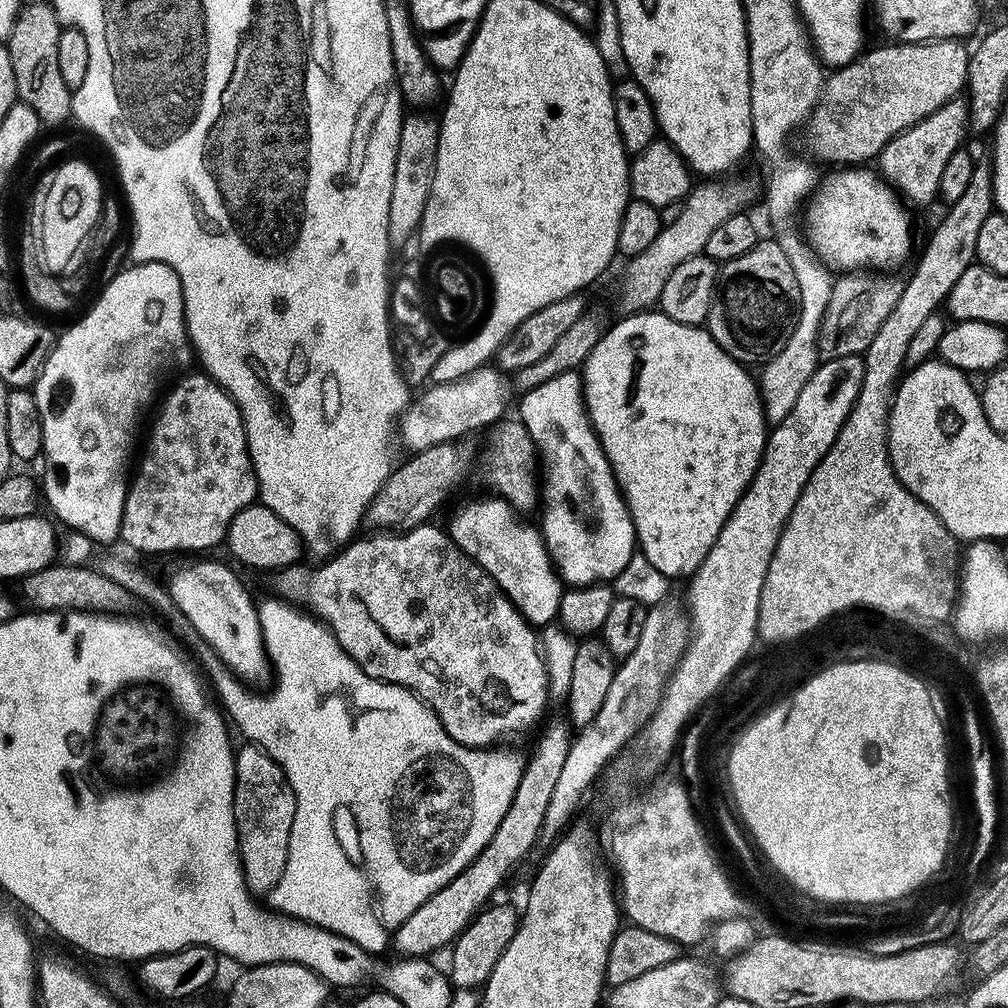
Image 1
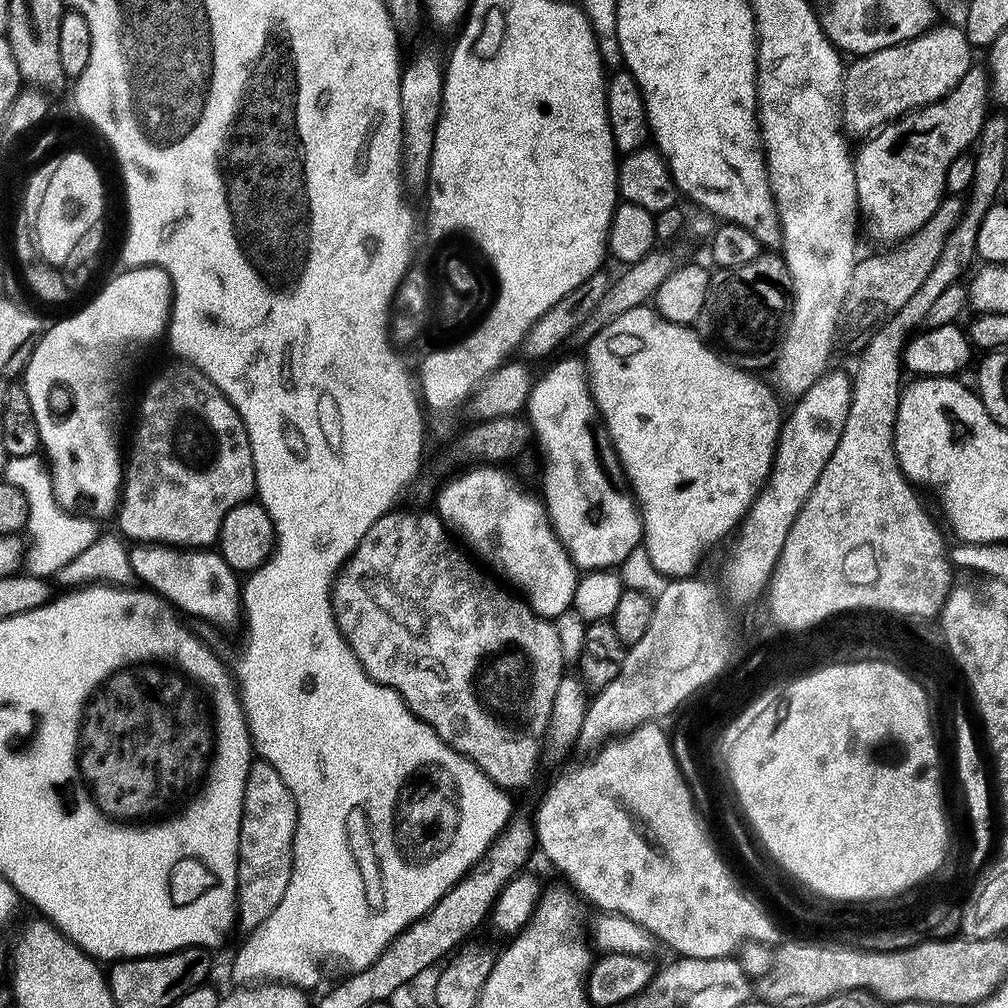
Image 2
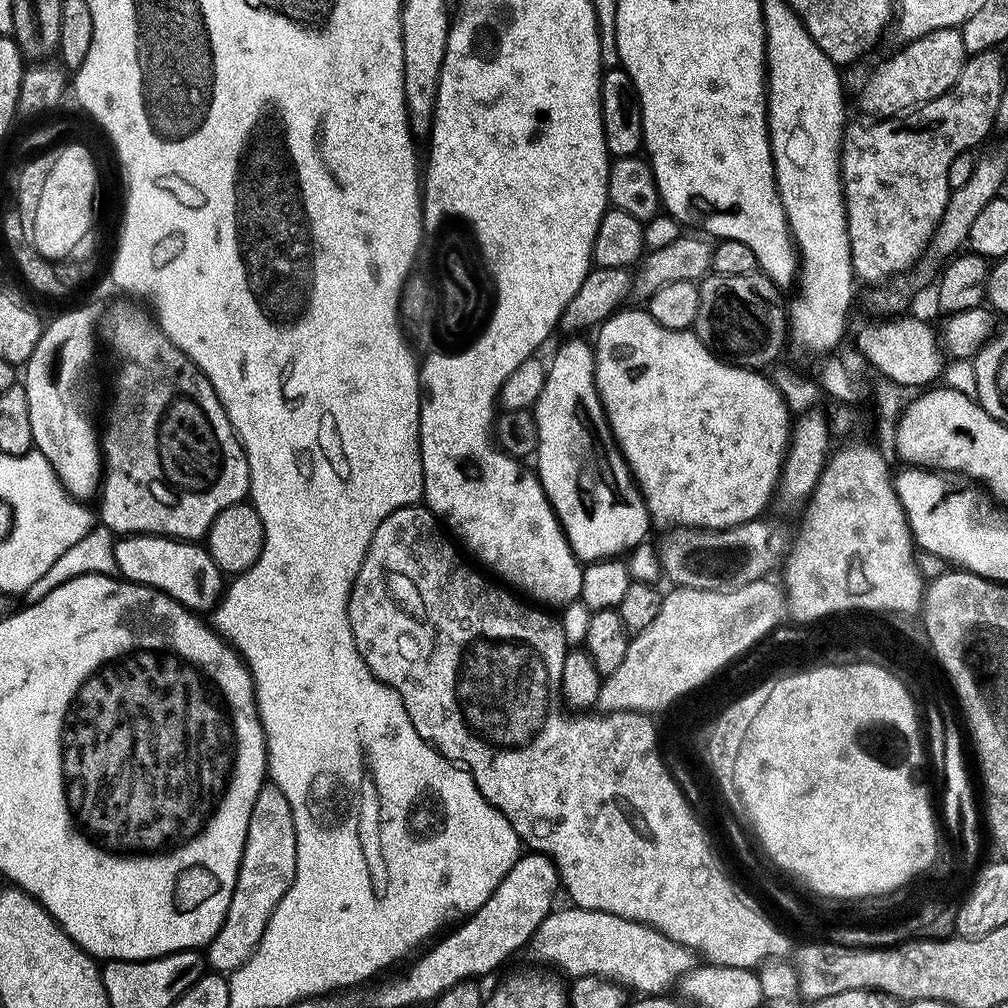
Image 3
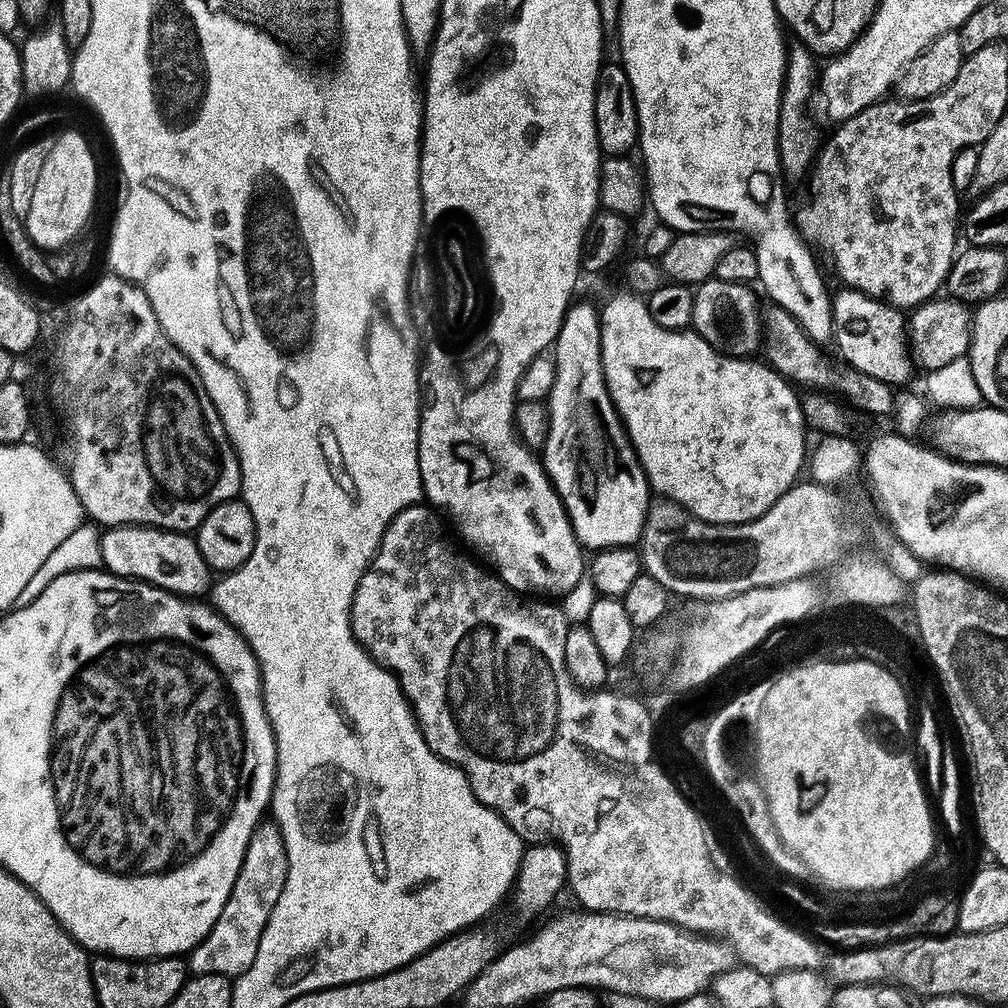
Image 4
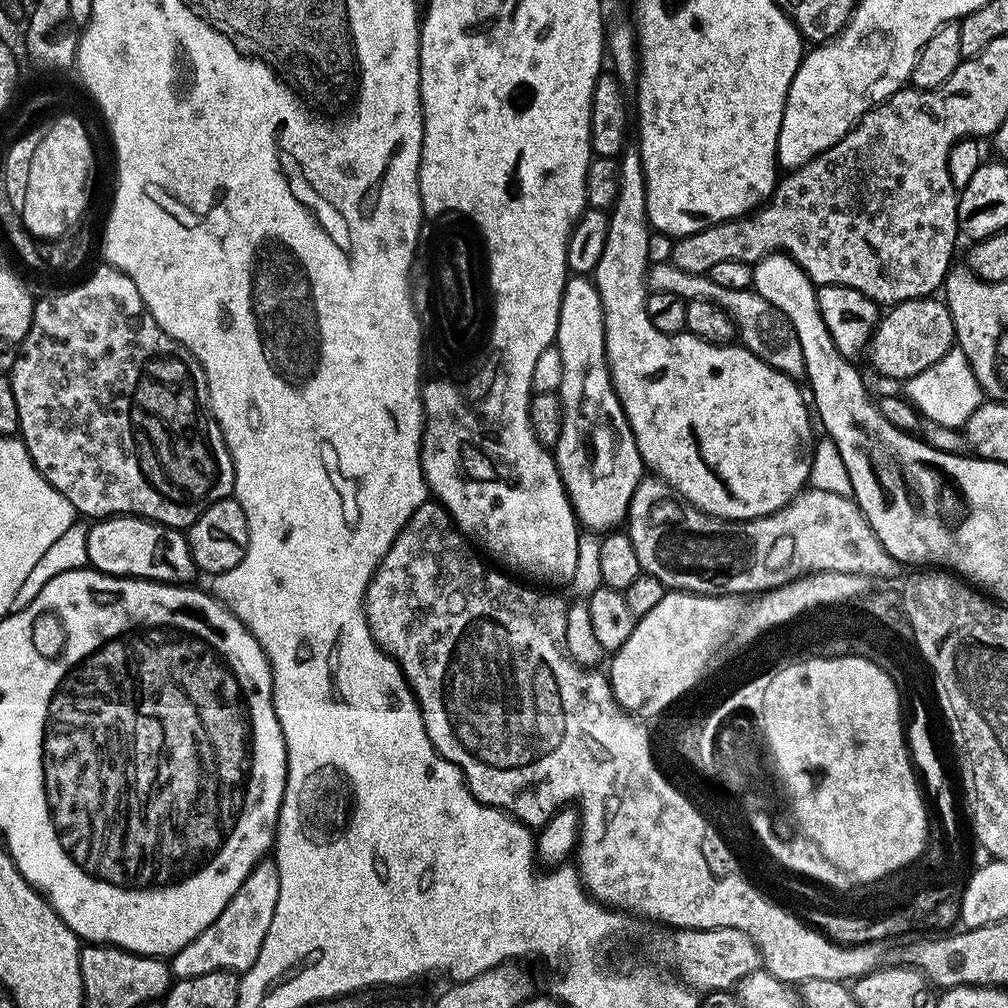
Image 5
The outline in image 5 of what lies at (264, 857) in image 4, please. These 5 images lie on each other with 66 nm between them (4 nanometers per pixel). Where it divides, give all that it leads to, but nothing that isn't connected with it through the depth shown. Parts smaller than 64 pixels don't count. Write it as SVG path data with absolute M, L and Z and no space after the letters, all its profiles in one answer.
M265 858L252 869L252 872L238 886L234 898L182 950L171 957L170 967L176 980L186 978L198 978L198 974L210 974L211 972L234 972L243 974L249 972L258 962L258 950L262 950L262 942L266 938L266 930L270 930L270 921L274 919L274 906L278 906L278 870L275 859Z

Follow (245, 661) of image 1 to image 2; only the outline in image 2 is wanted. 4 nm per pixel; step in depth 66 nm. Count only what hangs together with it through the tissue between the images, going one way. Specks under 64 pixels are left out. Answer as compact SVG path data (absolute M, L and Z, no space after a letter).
M142 544L133 547L128 556L135 579L156 595L163 596L172 608L181 613L189 612L200 620L209 620L220 628L228 628L235 620L237 623L241 619L242 584L219 551Z

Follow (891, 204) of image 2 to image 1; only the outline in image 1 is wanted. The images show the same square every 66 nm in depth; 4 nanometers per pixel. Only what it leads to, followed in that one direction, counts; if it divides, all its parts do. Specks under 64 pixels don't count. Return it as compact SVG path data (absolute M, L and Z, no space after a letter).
M960 98L946 102L946 106L934 110L922 122L890 138L878 157L878 171L905 201L928 204L937 199L942 170L950 156L962 148L964 135L969 132L967 103Z

